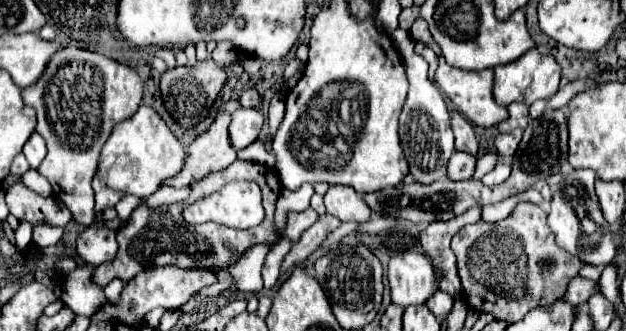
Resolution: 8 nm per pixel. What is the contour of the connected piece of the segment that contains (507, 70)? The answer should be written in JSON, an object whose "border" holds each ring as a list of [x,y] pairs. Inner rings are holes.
{"border":[[[536,48],[522,54],[516,62],[510,62],[508,66],[496,66],[494,68],[494,98],[500,106],[508,106],[512,102],[524,102],[532,104],[540,98],[552,98],[560,84],[560,66],[552,56],[540,54]]]}

